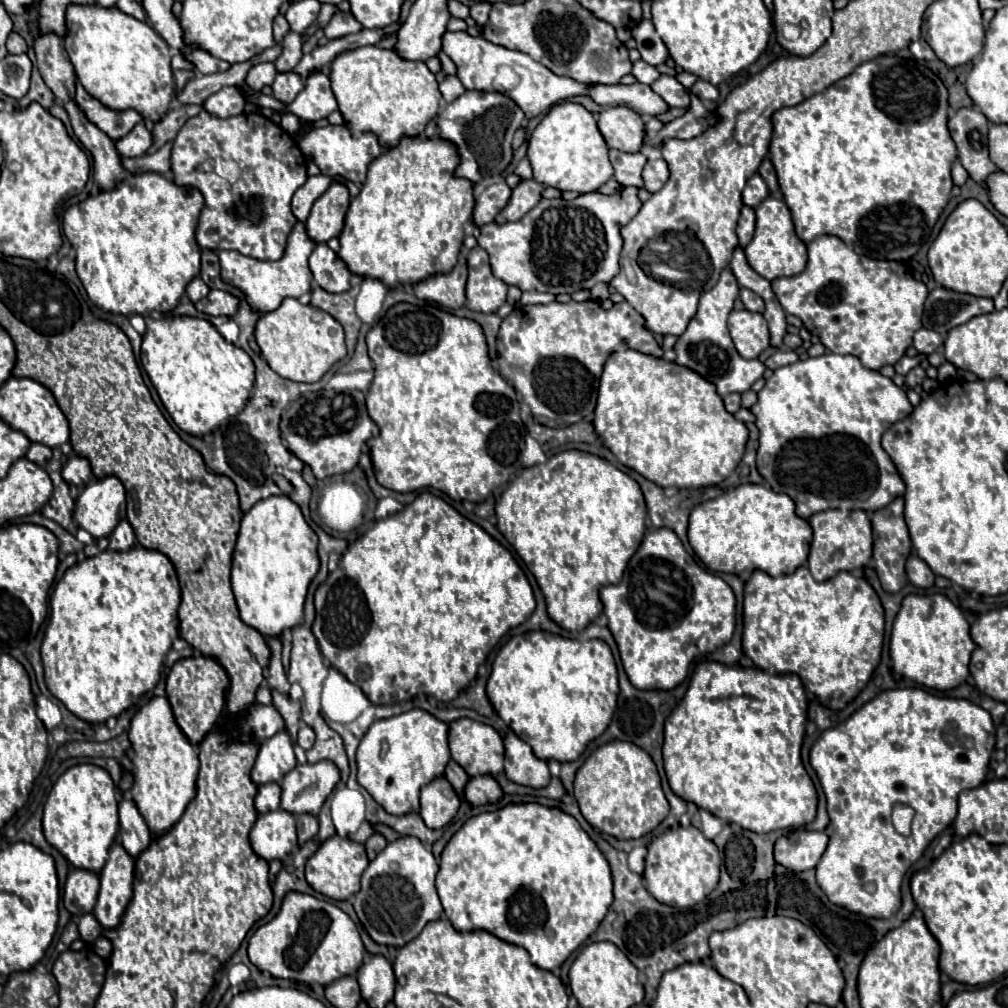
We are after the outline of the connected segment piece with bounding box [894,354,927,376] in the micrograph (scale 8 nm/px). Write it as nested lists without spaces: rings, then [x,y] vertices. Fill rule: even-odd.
[[[918,354],[915,357],[904,355],[895,365],[894,369],[897,374],[906,375],[911,369],[920,365],[927,358],[924,354]]]

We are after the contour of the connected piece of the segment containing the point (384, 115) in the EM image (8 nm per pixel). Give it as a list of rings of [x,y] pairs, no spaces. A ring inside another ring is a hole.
[[[364,46],[340,54],[330,64],[330,82],[344,126],[352,136],[372,132],[384,148],[396,146],[404,136],[422,136],[426,124],[440,110],[442,94],[428,66],[402,60],[394,50],[382,50],[380,46]]]

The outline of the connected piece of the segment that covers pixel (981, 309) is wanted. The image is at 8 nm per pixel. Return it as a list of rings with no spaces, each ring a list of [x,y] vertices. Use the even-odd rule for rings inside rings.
[[[938,286],[926,298],[922,326],[946,336],[954,326],[988,312],[994,312],[994,302],[990,298],[976,298]]]

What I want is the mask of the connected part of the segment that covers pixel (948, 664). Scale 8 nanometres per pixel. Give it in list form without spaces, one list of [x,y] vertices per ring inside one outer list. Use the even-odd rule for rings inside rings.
[[[944,594],[904,598],[902,608],[892,626],[890,658],[898,674],[940,692],[952,690],[966,682],[968,662],[976,644],[970,638],[970,626],[960,608],[956,608]]]

